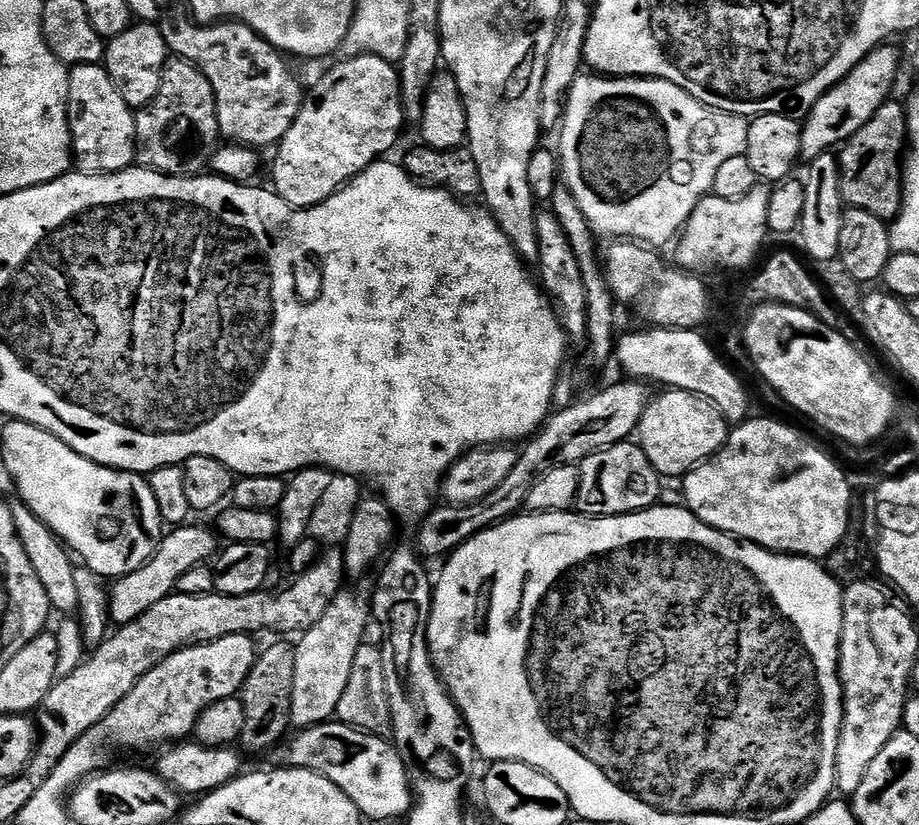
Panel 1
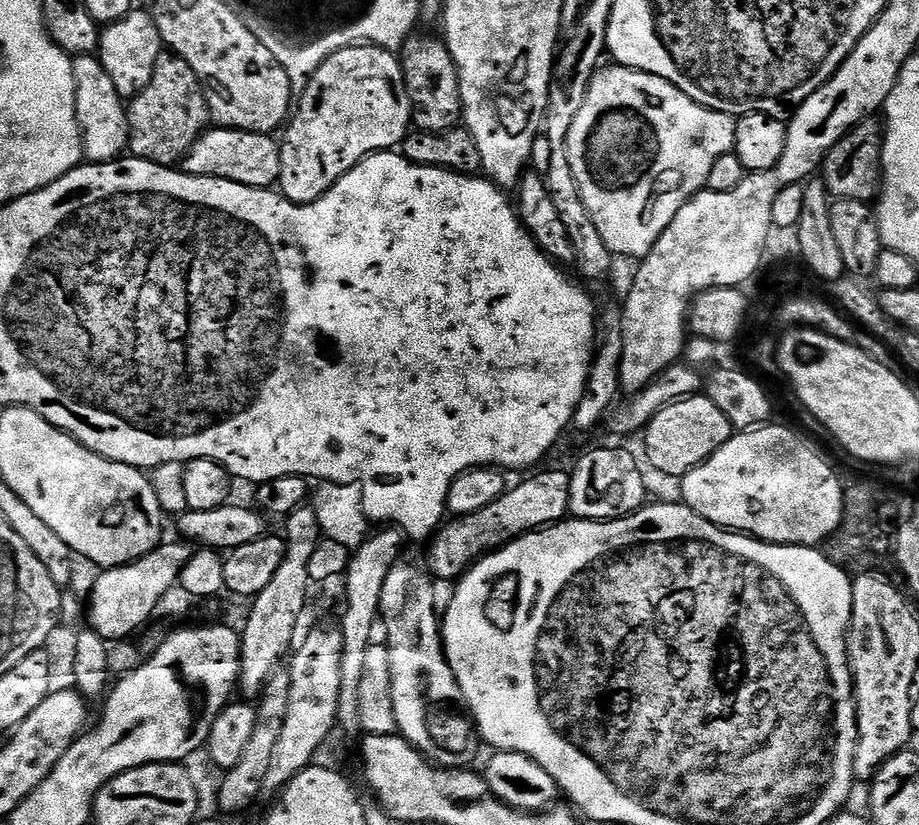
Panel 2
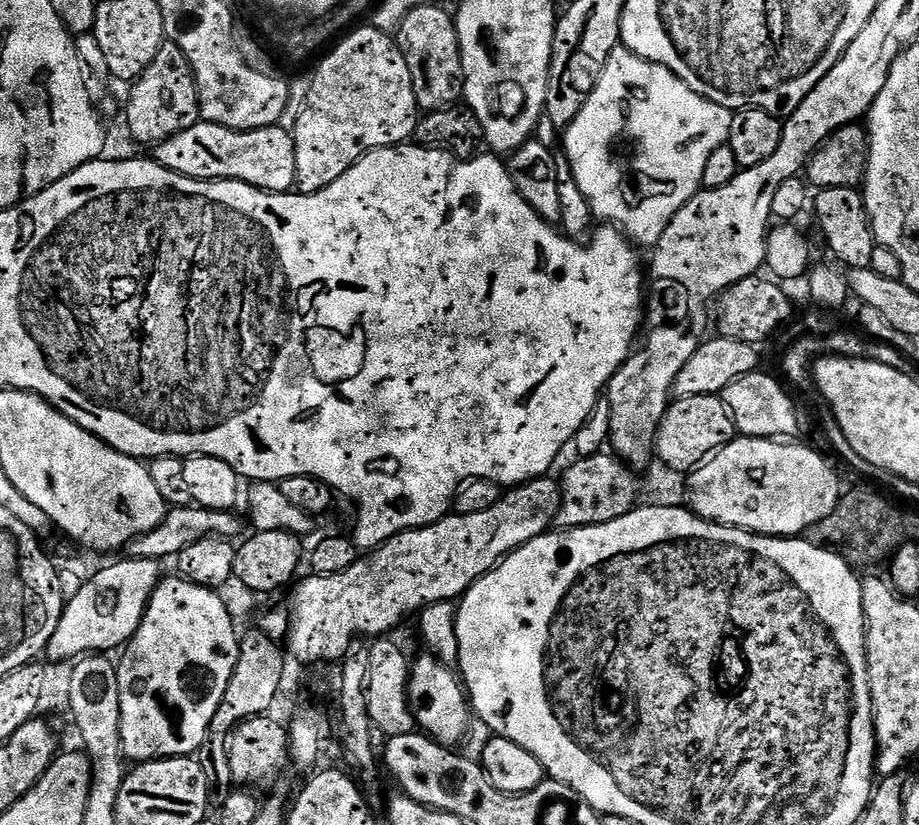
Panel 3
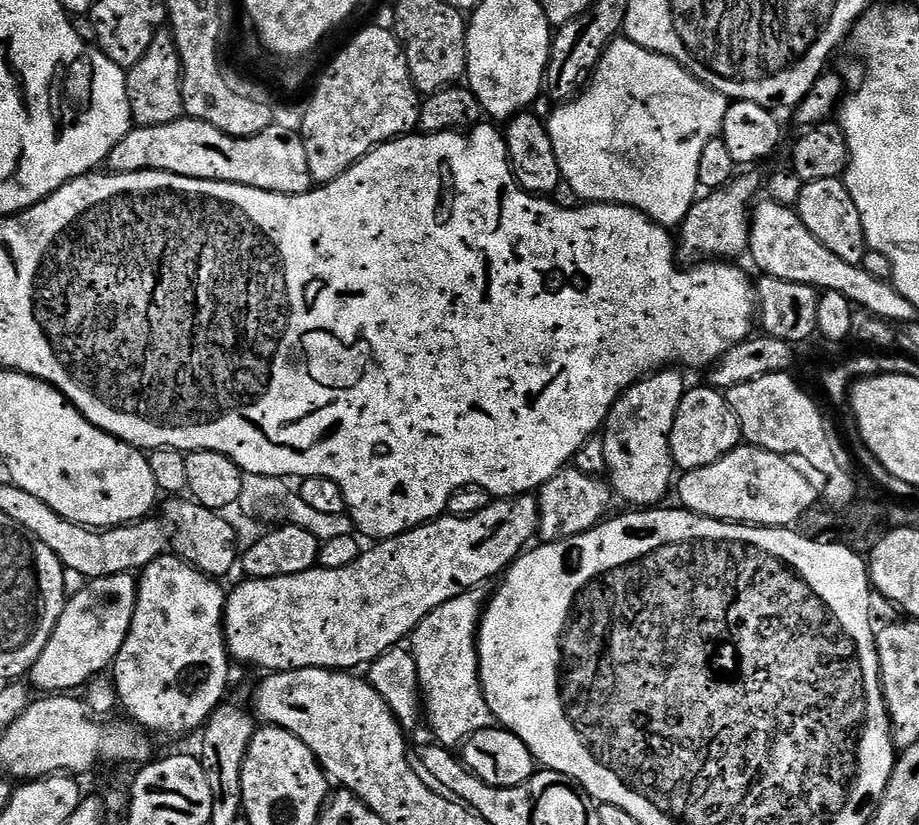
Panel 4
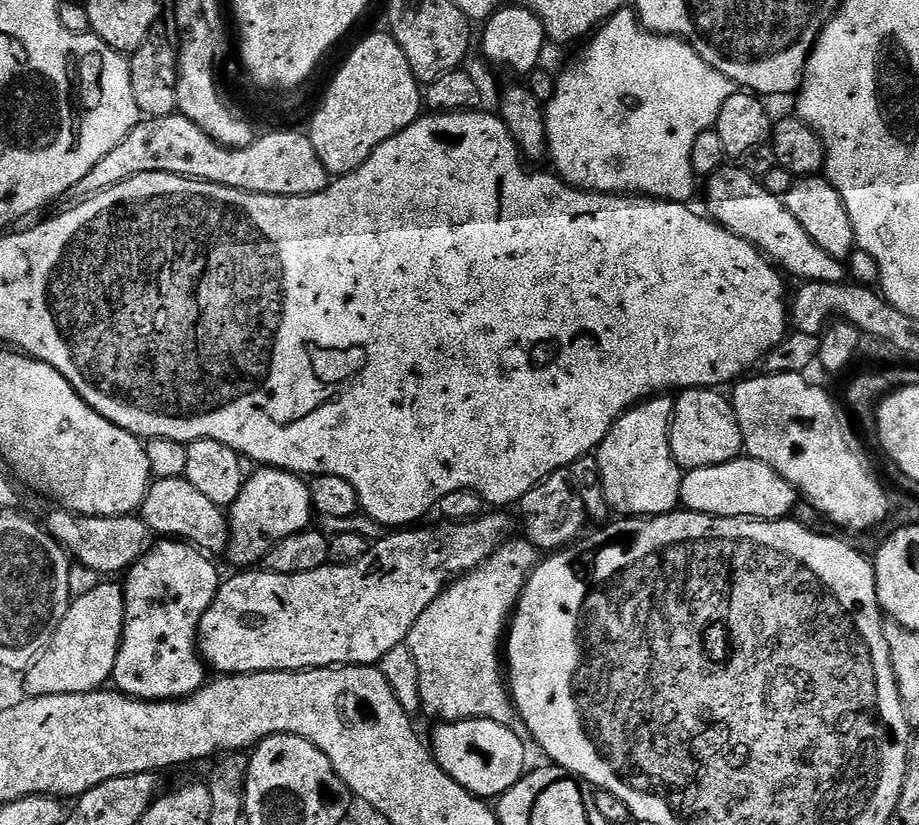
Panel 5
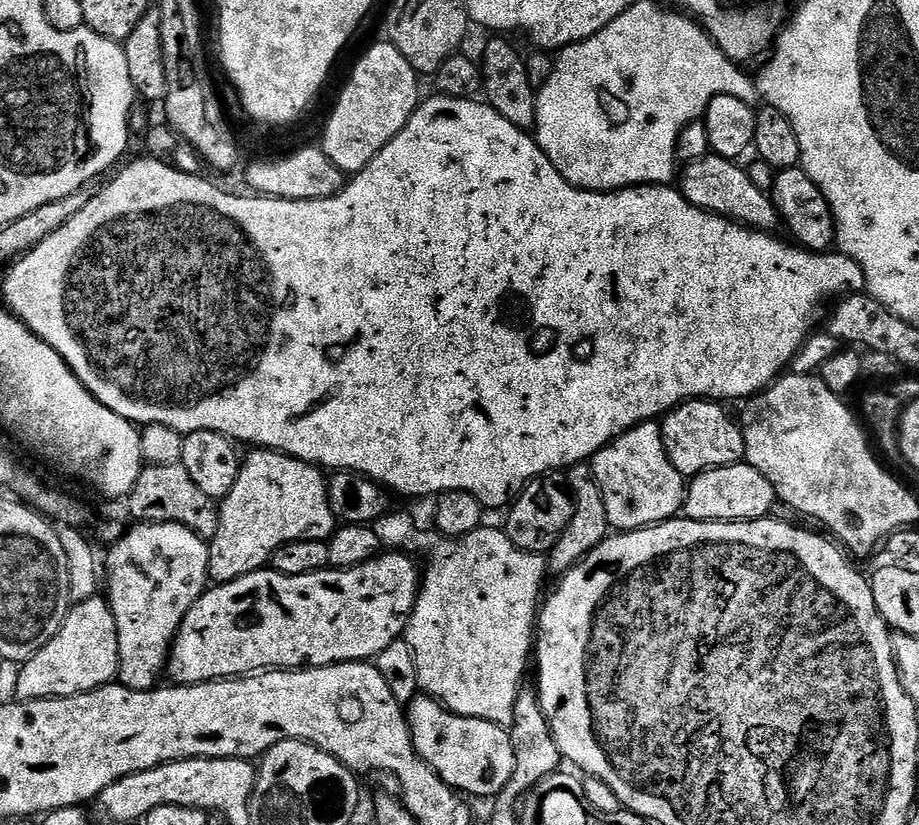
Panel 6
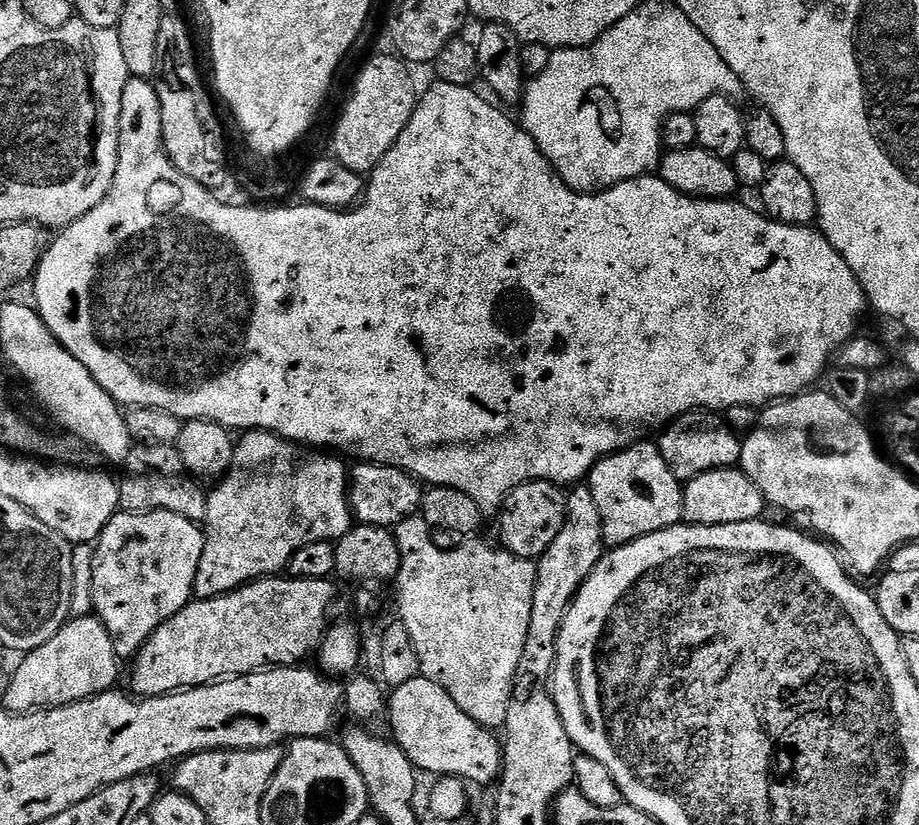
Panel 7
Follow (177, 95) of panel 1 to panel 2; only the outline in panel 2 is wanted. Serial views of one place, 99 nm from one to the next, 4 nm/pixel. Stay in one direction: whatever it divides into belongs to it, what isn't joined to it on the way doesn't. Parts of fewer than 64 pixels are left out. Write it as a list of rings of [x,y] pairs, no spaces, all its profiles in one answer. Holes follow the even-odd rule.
[[[165,50],[158,58],[150,86],[139,92],[127,105],[127,109],[127,151],[137,160],[154,162],[164,168],[179,165],[210,124],[208,98],[204,95],[204,86],[198,74],[190,70],[190,62],[171,50]]]

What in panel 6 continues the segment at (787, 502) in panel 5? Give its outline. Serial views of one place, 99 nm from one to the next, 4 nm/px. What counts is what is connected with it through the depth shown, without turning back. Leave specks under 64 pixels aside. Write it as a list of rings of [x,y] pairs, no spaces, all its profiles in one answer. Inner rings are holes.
[[[741,462],[691,477],[682,512],[689,520],[762,520],[771,513],[768,511],[775,504],[778,504],[778,497],[774,486],[770,486],[770,482],[762,478],[758,470],[751,468],[747,462]]]

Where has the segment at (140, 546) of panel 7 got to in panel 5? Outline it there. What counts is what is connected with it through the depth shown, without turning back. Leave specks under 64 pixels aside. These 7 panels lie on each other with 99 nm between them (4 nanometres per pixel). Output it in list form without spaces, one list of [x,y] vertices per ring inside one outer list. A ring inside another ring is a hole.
[[[164,538],[156,543],[149,547],[137,564],[133,564],[128,569],[122,580],[122,587],[124,589],[124,636],[120,639],[120,649],[118,650],[118,658],[114,662],[111,683],[114,685],[115,691],[123,692],[124,695],[132,696],[136,700],[183,700],[185,696],[193,696],[206,683],[206,677],[204,677],[206,665],[198,651],[200,623],[202,622],[202,614],[210,606],[210,602],[214,602],[216,591],[222,583],[222,575],[220,576],[219,570],[208,561],[211,559],[205,553],[193,545],[185,544],[183,540]]]

